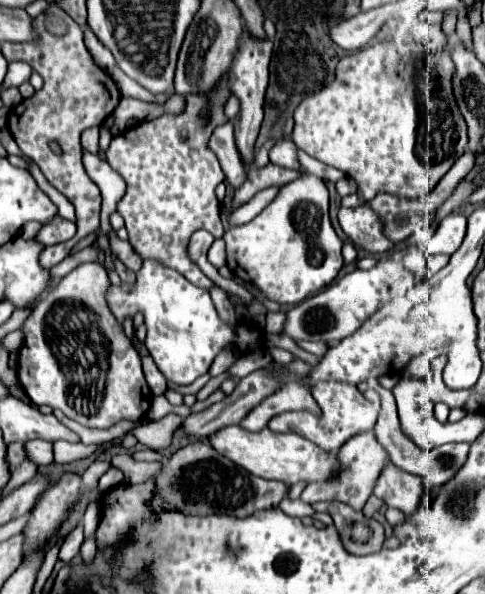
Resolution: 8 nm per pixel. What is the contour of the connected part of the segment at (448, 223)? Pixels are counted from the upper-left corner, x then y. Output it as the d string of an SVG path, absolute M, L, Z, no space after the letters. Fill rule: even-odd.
M452 213L444 217L430 237L430 249L426 253L446 253L452 255L466 233L466 217L460 213Z

